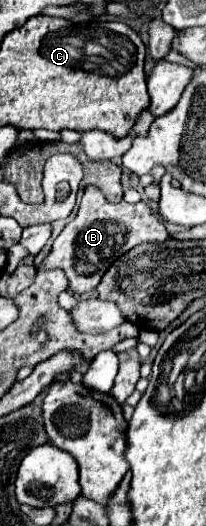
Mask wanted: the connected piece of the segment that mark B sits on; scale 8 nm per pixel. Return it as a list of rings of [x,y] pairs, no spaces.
[[[87,186],[77,216],[55,238],[51,252],[39,266],[39,272],[59,268],[67,274],[69,290],[75,294],[85,294],[85,292],[95,290],[95,286],[99,284],[105,270],[121,254],[125,254],[127,250],[137,246],[139,242],[149,242],[149,240],[163,242],[167,236],[169,234],[167,234],[163,222],[145,202],[111,204],[105,200],[105,196],[101,194],[99,188]]]

